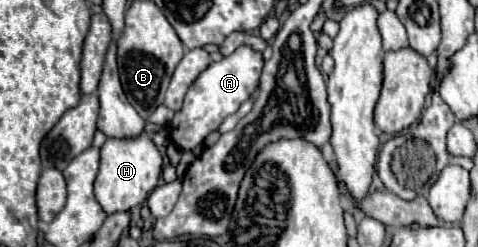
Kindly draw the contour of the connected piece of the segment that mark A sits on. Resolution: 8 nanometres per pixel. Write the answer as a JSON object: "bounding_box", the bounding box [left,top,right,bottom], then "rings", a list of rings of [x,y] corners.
{"bounding_box":[167,45,263,151],"rings":[[[241,45],[231,55],[223,57],[217,63],[211,63],[209,69],[205,69],[205,73],[201,73],[197,81],[193,81],[189,93],[185,95],[183,107],[167,125],[171,141],[183,151],[195,151],[195,147],[199,147],[211,131],[219,129],[225,117],[233,115],[239,105],[251,97],[251,93],[259,85],[263,65],[263,53],[251,49],[249,45]]]}

